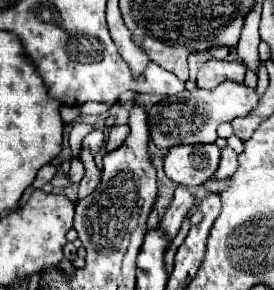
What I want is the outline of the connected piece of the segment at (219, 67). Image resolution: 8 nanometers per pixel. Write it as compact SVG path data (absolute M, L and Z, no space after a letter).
M207 61L197 73L197 87L213 89L223 81L237 81L241 83L245 77L245 65L235 61Z

